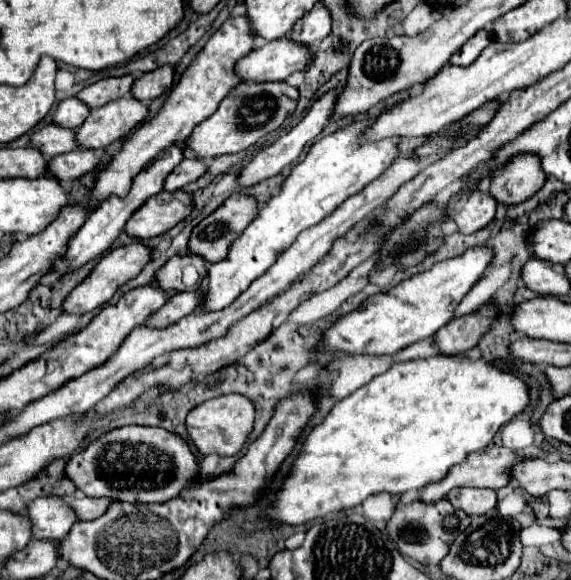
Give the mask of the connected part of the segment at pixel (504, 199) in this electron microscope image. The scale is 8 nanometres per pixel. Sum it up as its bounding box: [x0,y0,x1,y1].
[490,155,546,205]

